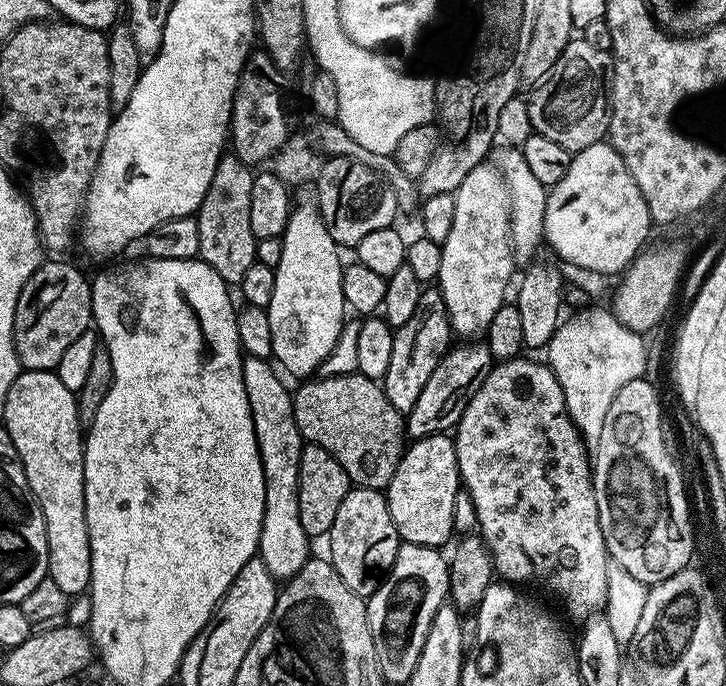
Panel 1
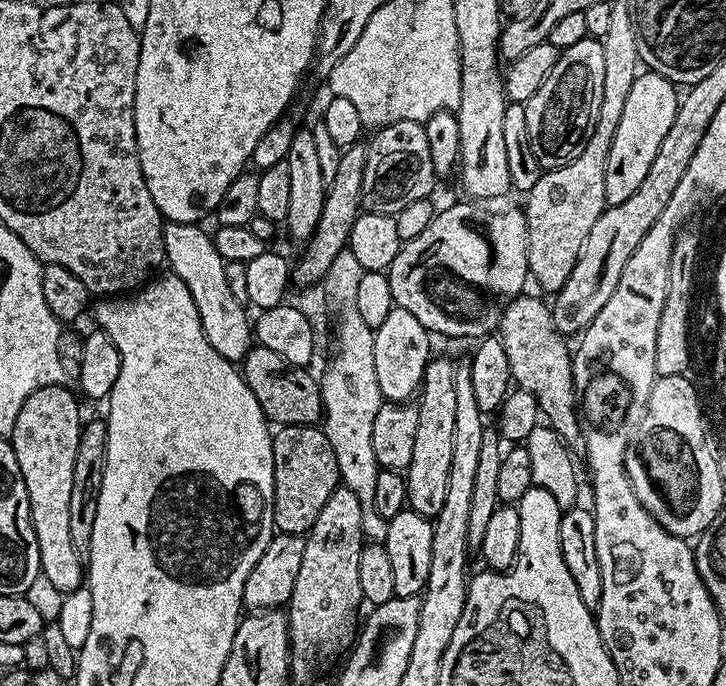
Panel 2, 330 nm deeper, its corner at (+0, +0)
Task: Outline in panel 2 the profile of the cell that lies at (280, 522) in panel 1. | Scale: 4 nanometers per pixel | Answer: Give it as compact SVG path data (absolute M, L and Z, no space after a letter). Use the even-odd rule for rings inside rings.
M200 224L164 225L164 254L171 275L182 278L186 282L186 290L190 290L190 298L194 298L194 306L198 306L198 318L202 322L202 330L222 354L222 358L233 362L243 361L244 355L254 346L254 324L248 320L249 309L234 298L230 286L226 282L226 261L218 254L212 236L203 232Z

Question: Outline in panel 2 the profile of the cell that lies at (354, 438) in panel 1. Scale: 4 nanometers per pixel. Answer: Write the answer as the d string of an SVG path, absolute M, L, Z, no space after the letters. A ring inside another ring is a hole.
M253 346L244 355L242 375L250 386L254 398L258 398L258 406L262 406L264 416L276 426L285 424L315 425L321 419L324 402L320 394L317 377L308 373L304 366L286 366L284 359L274 350Z

